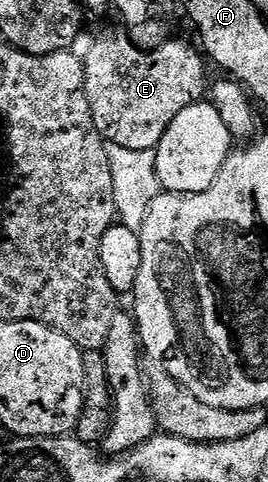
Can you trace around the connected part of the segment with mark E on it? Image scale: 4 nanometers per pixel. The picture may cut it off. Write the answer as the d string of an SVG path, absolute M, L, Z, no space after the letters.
M121 30L104 33L87 52L84 52L86 93L92 106L96 130L102 139L116 146L124 146L124 150L155 150L180 111L207 99L208 60L197 47L195 48L186 40L171 38L158 48L146 51L130 40L130 34L126 30Z

